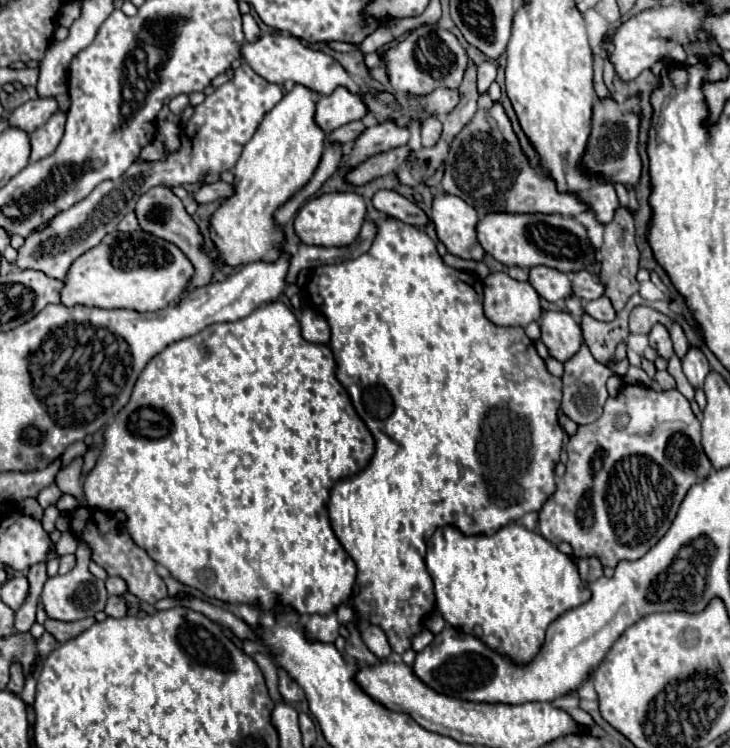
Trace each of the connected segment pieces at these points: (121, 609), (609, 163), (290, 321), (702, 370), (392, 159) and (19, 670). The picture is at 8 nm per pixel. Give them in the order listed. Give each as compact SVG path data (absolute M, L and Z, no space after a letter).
M111 595L109 599L107 599L107 605L105 605L105 613L109 615L109 617L125 617L125 601L121 599L121 597L115 597L115 595Z
M613 99L597 101L593 109L593 129L583 157L587 171L601 173L605 179L621 181L623 185L637 185L641 175L641 159L637 155L637 135L639 135L637 111L639 111L637 99L627 99L623 105L615 103Z
M281 301L261 305L247 319L239 319L235 323L215 323L197 335L171 343L159 355L155 355L151 363L147 363L133 387L129 403L107 427L99 461L83 483L87 503L109 513L117 509L125 511L125 527L131 539L145 549L153 561L167 567L177 581L199 589L207 597L217 597L225 603L253 603L255 607L271 613L291 609L299 615L329 615L335 607L349 599L357 574L355 563L345 553L329 525L329 493L337 481L357 475L361 469L365 469L375 453L373 435L355 413L345 387L337 381L335 369L337 363L331 347L305 341L301 337L297 317Z
M689 347L687 355L683 359L683 373L689 379L689 383L693 385L693 389L703 389L705 377L711 373L711 367L699 349Z
M399 147L399 149L387 151L387 153L373 155L371 159L363 161L359 167L351 169L345 175L345 181L349 185L355 185L355 187L367 185L367 183L371 183L377 177L383 177L387 173L393 173L399 167L399 163L403 163L403 159L407 159L407 155L409 155L409 149L407 147Z
M19 661L11 663L11 679L9 679L7 689L13 691L13 693L17 693L17 695L23 691L23 667L21 667Z

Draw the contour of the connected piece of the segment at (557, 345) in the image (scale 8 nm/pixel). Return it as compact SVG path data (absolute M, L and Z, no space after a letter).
M547 311L541 319L541 341L549 349L549 355L559 363L569 361L581 347L583 337L579 323L567 311Z

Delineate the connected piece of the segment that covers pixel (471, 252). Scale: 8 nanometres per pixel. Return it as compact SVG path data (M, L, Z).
M441 193L433 199L431 221L435 225L439 241L447 247L451 255L483 261L485 251L475 235L477 211L471 205L455 195Z

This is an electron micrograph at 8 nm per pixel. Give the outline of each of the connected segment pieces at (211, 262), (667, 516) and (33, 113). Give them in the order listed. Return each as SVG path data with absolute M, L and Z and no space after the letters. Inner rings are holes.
M151 187L147 193L143 193L139 197L135 211L137 211L137 219L139 219L139 225L141 225L143 231L159 235L165 241L175 243L189 257L189 261L193 263L195 273L187 283L187 293L197 289L197 287L203 287L203 285L207 285L211 281L211 275L217 271L217 261L209 253L203 253L199 249L199 245L201 245L199 229L197 229L195 221L187 215L187 211L185 211L183 203L179 201L179 197L175 197L167 187Z
M625 385L619 393L621 393L621 395L617 395L615 399L607 399L605 411L603 411L603 415L601 415L595 423L591 423L591 425L581 425L579 431L577 431L573 437L569 437L569 443L567 443L567 455L569 455L569 459L567 459L567 473L557 479L557 491L553 493L553 497L551 497L551 499L541 507L541 511L539 511L539 533L541 533L547 541L551 541L553 545L565 541L565 543L571 545L573 557L595 557L595 559L601 561L603 567L613 567L613 569L619 565L619 561L637 561L637 559L641 559L651 547L655 547L655 545L659 543L659 539L667 533L667 529L671 527L673 519L677 517L679 505L681 505L681 501L685 499L687 491L689 491L693 485L703 483L703 481L709 477L709 473L713 471L711 461L707 459L707 455L705 455L705 451L701 449L701 443L699 443L699 439L701 439L701 435L699 435L701 423L697 421L695 413L691 411L689 401L687 401L677 389L665 391L665 393L657 393L657 391L653 391L653 389L649 389L649 387L643 387L643 385ZM619 415L627 415L627 417L629 417L629 423L627 423L627 427L623 427L623 429L615 427L615 419L617 419Z
M53 97L51 99L33 99L13 111L7 111L5 121L9 127L17 127L25 133L33 133L43 123L47 123L47 119L55 111L57 111L57 101Z

